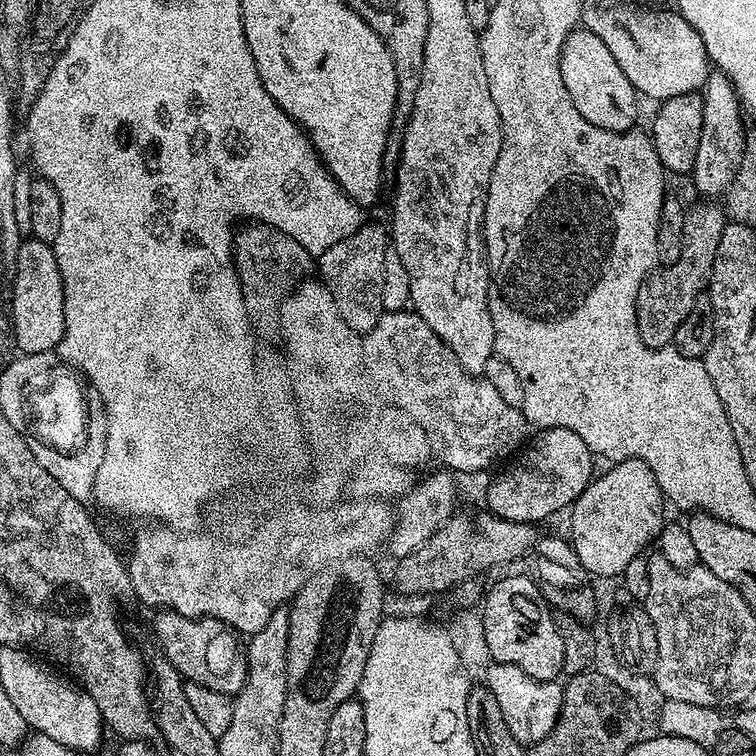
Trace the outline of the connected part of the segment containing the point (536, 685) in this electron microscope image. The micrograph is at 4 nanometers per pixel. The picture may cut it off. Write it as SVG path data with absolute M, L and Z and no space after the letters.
M489 663L486 683L488 689L498 698L498 706L502 706L502 715L506 718L506 726L514 738L522 745L529 746L546 738L555 723L563 704L563 687L556 680L535 680L530 674L522 674L516 666L509 664Z

